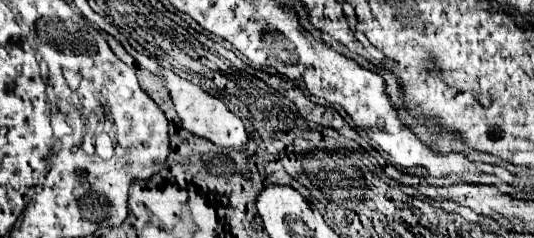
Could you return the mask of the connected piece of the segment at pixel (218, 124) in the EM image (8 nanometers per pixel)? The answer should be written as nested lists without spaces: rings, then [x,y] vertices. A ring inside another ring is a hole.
[[[172,72],[164,74],[164,86],[168,88],[168,92],[172,96],[172,102],[174,102],[174,108],[176,108],[176,114],[180,118],[182,128],[186,128],[188,132],[192,132],[196,136],[208,138],[214,144],[224,146],[224,148],[230,148],[230,146],[238,148],[238,150],[244,148],[246,138],[248,138],[246,128],[244,128],[242,120],[236,114],[232,114],[222,100],[218,100],[216,96],[204,92],[202,88],[194,86],[192,82],[188,82],[188,80],[172,74]]]

